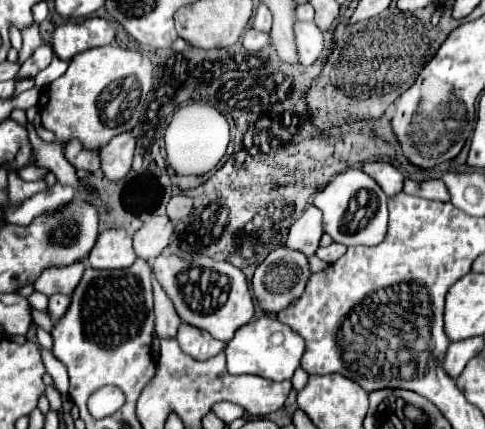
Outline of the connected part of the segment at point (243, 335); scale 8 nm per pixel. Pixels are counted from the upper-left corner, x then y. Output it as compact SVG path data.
M261 317L253 319L247 325L243 325L235 337L227 343L225 355L227 355L227 369L231 375L259 375L271 381L285 381L291 379L295 369L299 367L299 361L305 353L303 337L299 337L291 327L283 325L277 319Z

